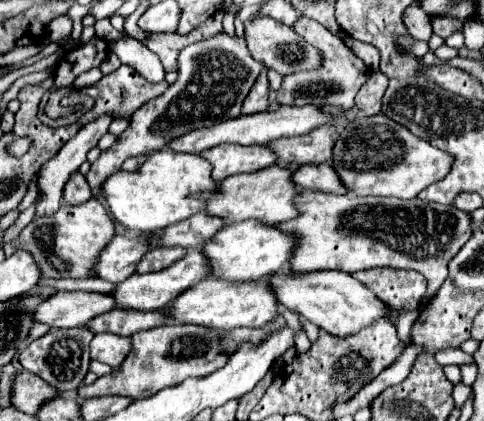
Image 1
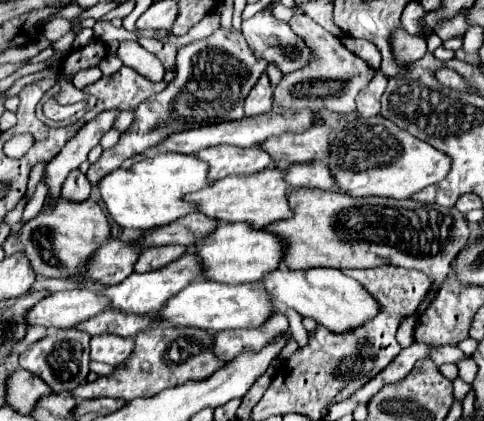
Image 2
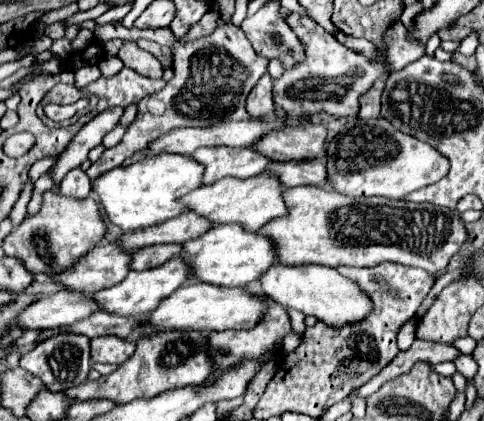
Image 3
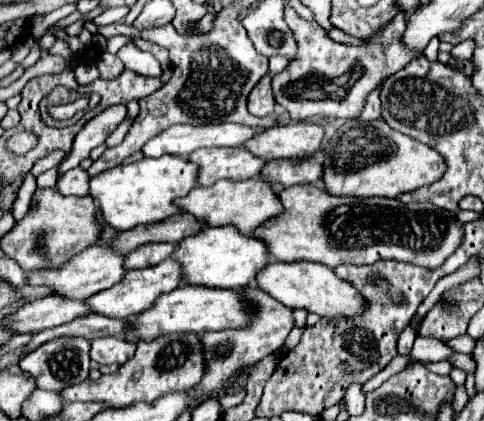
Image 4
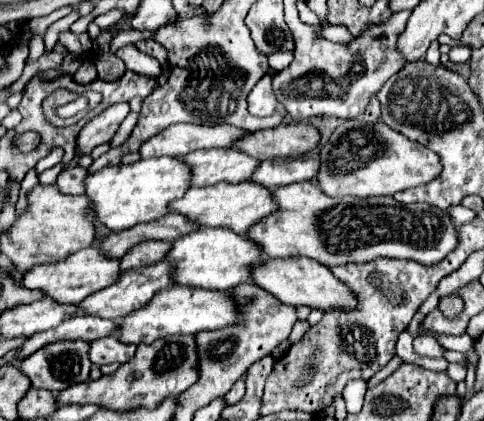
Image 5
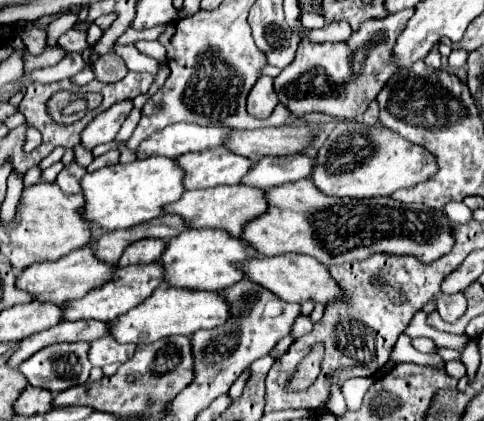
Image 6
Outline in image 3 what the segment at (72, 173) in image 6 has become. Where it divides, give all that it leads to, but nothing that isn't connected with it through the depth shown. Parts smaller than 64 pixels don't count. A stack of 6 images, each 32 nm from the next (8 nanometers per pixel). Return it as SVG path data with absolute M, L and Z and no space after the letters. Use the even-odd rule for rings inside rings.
M80 168L70 170L60 184L62 196L70 196L70 198L78 198L78 200L84 200L84 196L90 196L90 190L92 190L92 182L88 180L86 172L82 172Z

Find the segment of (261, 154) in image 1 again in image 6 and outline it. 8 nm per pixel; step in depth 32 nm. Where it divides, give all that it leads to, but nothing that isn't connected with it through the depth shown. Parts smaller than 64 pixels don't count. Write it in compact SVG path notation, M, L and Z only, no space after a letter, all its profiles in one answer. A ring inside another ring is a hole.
M228 148L188 152L178 158L184 168L186 190L212 188L216 184L238 184L254 166L254 160L234 154Z

